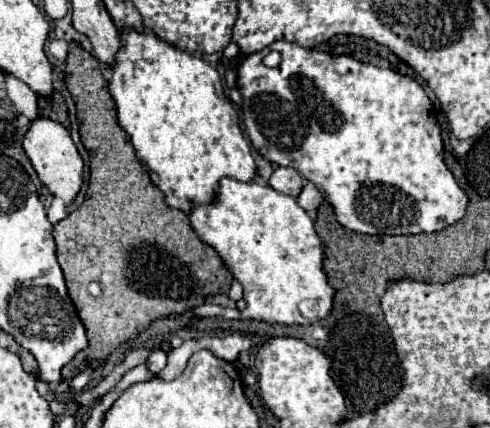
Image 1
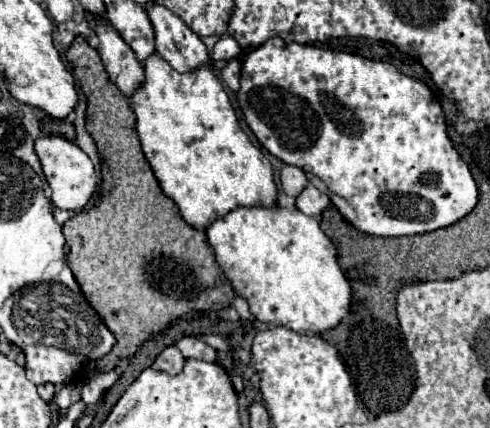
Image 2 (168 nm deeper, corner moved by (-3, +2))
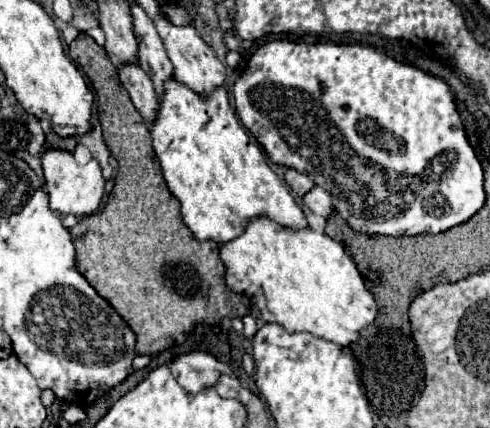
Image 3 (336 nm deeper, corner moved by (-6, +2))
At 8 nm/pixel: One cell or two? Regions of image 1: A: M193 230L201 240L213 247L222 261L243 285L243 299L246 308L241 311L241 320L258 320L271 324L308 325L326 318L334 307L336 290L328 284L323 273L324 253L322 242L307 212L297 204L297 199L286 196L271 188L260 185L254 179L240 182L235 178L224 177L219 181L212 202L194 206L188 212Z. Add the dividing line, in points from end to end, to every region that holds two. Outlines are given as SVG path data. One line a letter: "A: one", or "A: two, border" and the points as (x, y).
A: one

